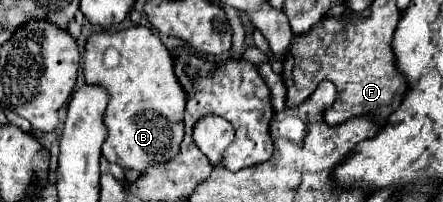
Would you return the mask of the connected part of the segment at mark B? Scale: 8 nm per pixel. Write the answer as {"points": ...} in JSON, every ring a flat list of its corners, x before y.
{"points":[[130,27,118,33,94,33,86,43,84,77,86,83,98,83,110,93,104,115,108,139,102,145,102,155,110,163,146,173,150,167,164,165,178,155,186,93,174,75,170,51,152,29]]}

